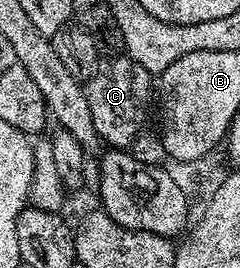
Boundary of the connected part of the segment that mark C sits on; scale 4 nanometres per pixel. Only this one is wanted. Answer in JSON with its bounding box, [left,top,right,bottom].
[86,56,154,148]

